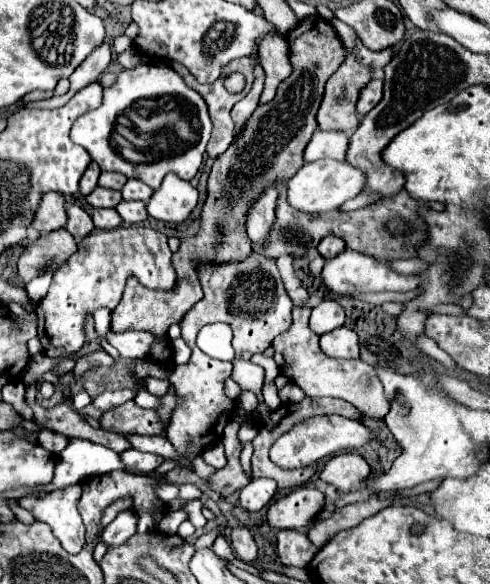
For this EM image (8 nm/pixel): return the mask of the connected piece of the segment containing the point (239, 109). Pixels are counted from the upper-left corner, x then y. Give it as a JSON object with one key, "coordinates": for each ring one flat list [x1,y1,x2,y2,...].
{"coordinates":[[263,70,261,72,255,72,255,82,253,82,253,88,249,90,249,94,243,98,243,100,239,100,235,106,233,106,233,110,231,110,231,116,233,116,233,120,235,120,235,134,243,128,243,124,245,124,245,120,251,116,251,112,257,108,257,104,259,104,259,98,261,98,261,92,263,92,263,80,265,80,265,76,263,76]]}

